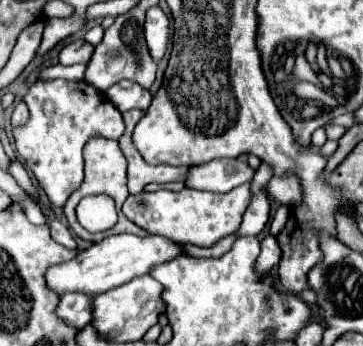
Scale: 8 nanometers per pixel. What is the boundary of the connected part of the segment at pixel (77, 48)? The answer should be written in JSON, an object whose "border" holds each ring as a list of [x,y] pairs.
{"border":[[[74,39],[60,51],[60,63],[62,65],[74,65],[74,63],[88,63],[94,47],[86,43],[84,39]]]}

